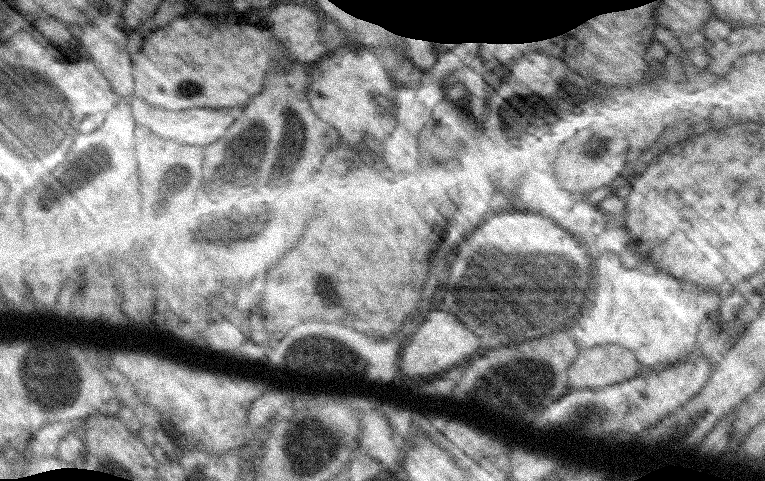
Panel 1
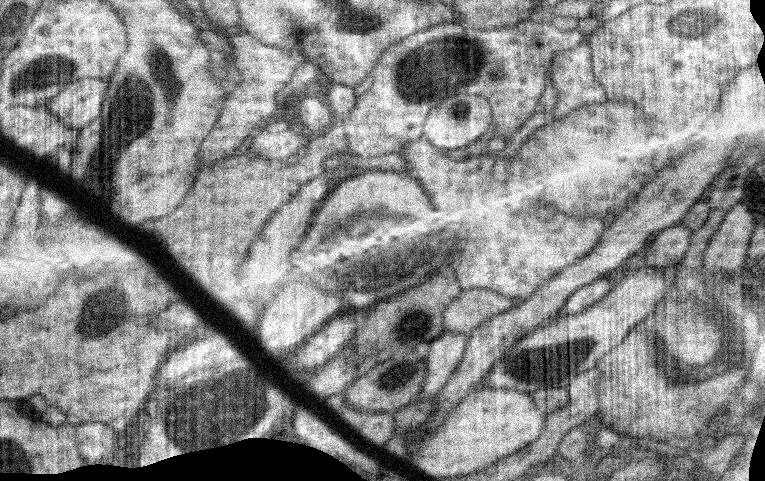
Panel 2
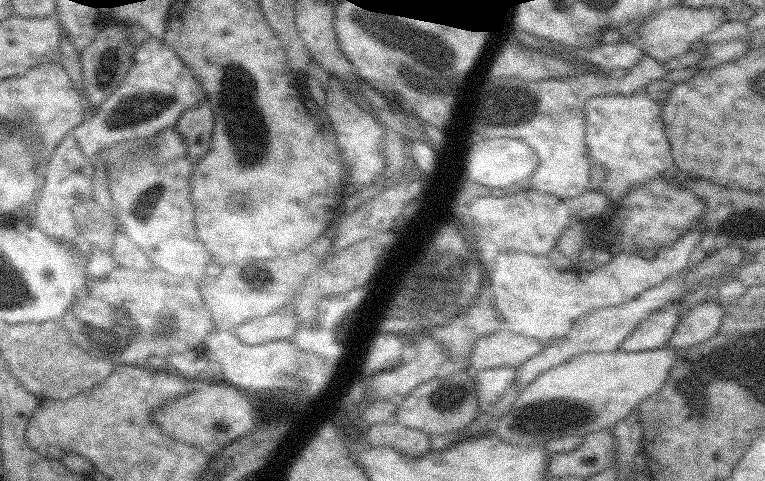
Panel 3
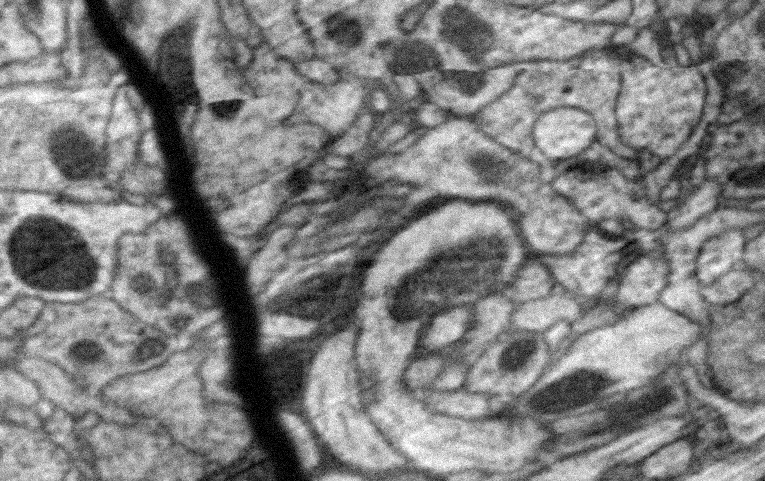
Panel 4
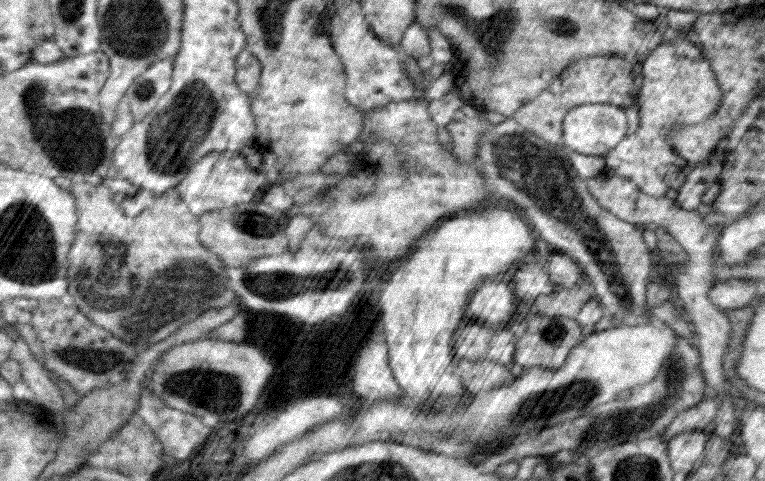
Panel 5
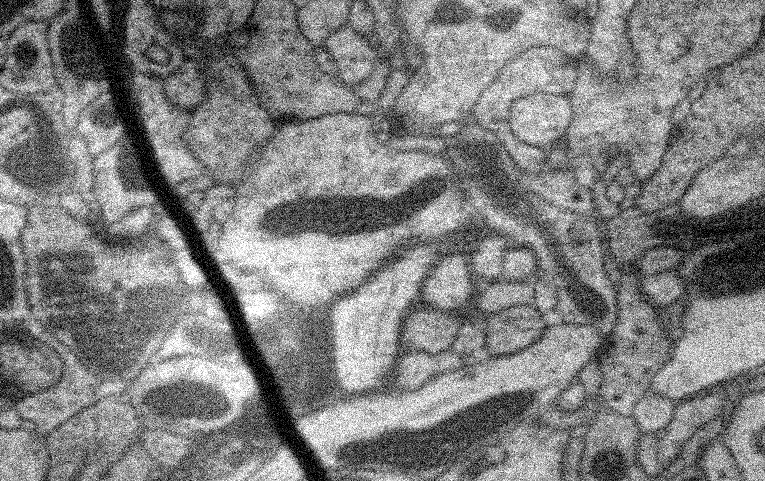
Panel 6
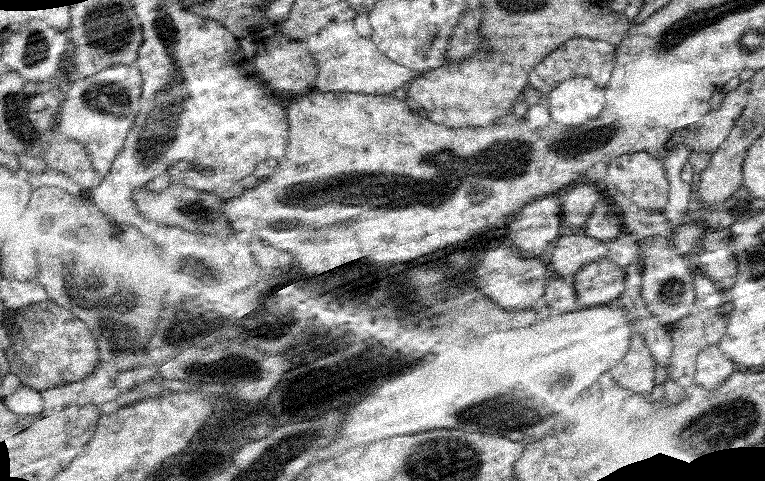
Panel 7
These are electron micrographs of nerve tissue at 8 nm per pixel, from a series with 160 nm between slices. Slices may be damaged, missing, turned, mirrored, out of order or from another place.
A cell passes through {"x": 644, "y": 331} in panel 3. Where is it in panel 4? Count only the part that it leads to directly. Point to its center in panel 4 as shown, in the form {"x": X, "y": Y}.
{"x": 717, "y": 258}

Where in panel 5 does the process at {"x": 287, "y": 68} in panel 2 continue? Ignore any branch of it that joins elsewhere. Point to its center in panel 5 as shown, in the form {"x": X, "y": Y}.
{"x": 374, "y": 79}

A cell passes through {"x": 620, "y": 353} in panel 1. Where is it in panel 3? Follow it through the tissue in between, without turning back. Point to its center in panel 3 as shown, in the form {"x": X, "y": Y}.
{"x": 505, "y": 348}

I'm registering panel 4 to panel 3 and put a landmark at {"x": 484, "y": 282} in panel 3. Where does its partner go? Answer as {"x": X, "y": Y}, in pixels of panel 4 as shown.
{"x": 541, "y": 253}

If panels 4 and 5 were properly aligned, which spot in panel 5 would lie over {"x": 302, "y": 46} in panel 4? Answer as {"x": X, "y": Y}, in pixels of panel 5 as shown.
{"x": 393, "y": 24}

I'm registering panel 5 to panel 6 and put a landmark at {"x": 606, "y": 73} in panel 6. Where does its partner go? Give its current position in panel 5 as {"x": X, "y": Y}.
{"x": 665, "y": 87}

